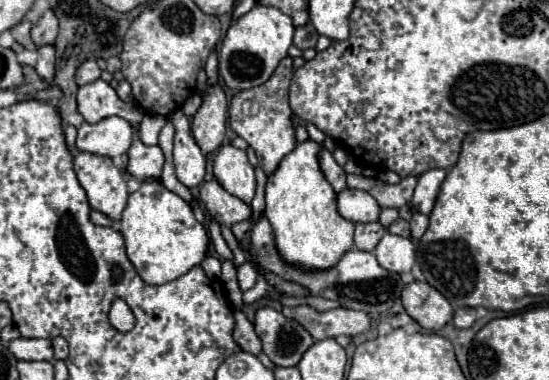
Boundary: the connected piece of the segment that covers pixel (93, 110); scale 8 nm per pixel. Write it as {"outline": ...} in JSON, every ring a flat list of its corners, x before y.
{"outline":[[97,79,89,85,79,87,77,109,87,123,99,123,105,117,117,115,127,119,131,125,139,125,145,115,145,111,139,105,121,101,115,89,103,79]]}

